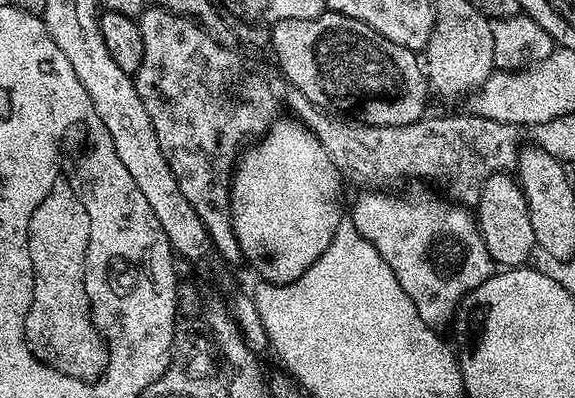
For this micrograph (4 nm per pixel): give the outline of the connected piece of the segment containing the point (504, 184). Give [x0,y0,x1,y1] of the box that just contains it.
[474,171,536,268]

